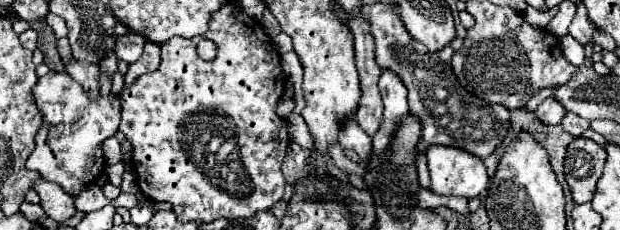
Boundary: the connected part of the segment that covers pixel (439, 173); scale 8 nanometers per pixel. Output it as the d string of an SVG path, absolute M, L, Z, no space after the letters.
M428 147L426 157L434 193L472 199L488 189L488 173L480 157L456 147Z

